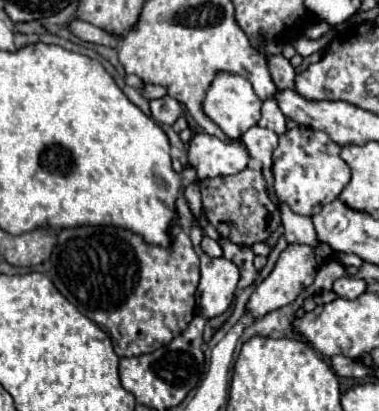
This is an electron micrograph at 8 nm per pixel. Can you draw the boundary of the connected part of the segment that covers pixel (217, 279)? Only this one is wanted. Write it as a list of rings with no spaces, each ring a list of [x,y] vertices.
[[[194,217],[194,225],[190,230],[190,239],[200,257],[200,283],[196,289],[196,311],[206,319],[222,315],[234,299],[234,291],[240,279],[238,267],[224,257],[208,257],[200,247],[203,231]]]

